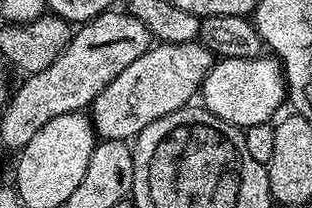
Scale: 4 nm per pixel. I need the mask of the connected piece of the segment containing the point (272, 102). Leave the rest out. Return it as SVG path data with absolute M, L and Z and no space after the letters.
M271 56L216 61L203 81L202 98L202 109L240 128L256 126L262 122L270 123L280 113L279 105L282 102L284 105L287 98L282 65Z

